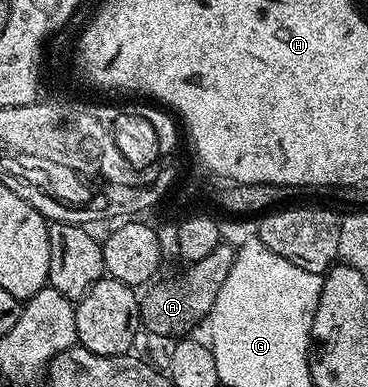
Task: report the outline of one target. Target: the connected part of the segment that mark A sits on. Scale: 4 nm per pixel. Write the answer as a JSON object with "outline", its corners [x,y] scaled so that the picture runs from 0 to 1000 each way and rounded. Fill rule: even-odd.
{"outline":[[[601,623],[568,664],[527,672],[524,685],[489,721],[467,731],[432,731],[397,744],[378,788],[378,822],[386,842],[399,845],[421,866],[476,866],[497,871],[538,824],[560,827],[571,817],[579,788],[590,778],[590,757],[601,757],[601,736],[611,736],[611,716],[622,716],[622,695],[633,695],[641,641],[625,638],[617,623]]]}

